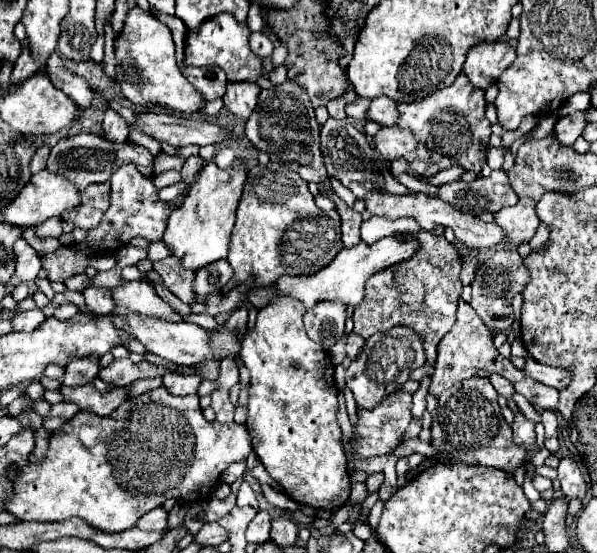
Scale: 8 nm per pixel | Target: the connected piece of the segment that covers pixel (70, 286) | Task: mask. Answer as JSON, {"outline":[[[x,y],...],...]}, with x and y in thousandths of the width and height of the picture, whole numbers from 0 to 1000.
{"outline":[[[134,494],[134,497],[124,497],[124,501],[111,505],[107,515],[111,515],[114,526],[134,526],[137,530],[151,515],[151,505],[144,501],[144,494]]]}

